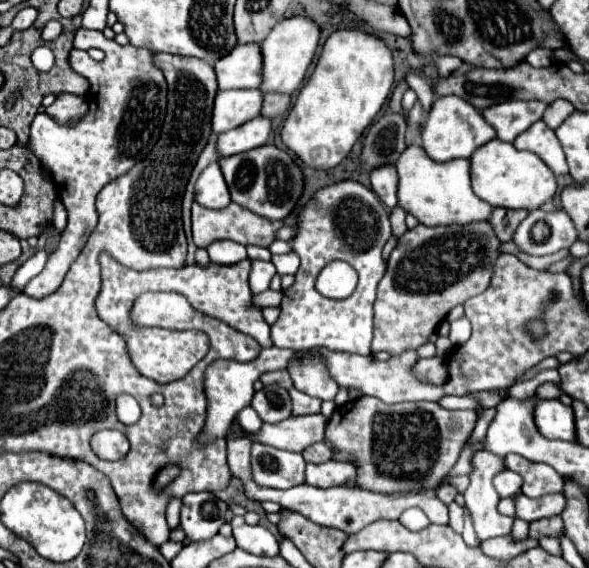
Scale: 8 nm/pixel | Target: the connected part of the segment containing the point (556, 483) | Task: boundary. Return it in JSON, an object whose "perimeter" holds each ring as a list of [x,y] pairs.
{"perimeter":[[[506,457],[506,467],[522,475],[524,479],[522,493],[526,497],[542,497],[542,495],[563,492],[563,477],[549,465],[532,463],[521,457]]]}

